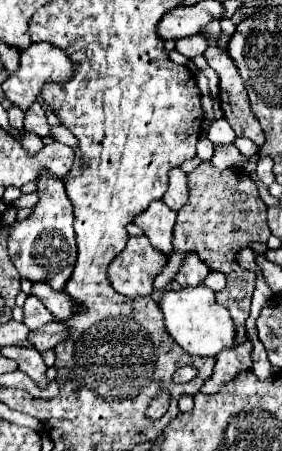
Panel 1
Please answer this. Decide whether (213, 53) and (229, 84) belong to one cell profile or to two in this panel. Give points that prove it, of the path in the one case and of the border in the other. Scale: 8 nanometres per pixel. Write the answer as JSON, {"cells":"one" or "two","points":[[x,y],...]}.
{"cells":"one","points":[[221,68]]}

